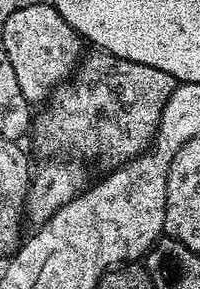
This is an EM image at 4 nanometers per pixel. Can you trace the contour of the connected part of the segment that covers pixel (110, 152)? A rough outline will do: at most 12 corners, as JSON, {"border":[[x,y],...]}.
{"border":[[90,53],[32,122],[42,156],[117,168],[176,79]]}

